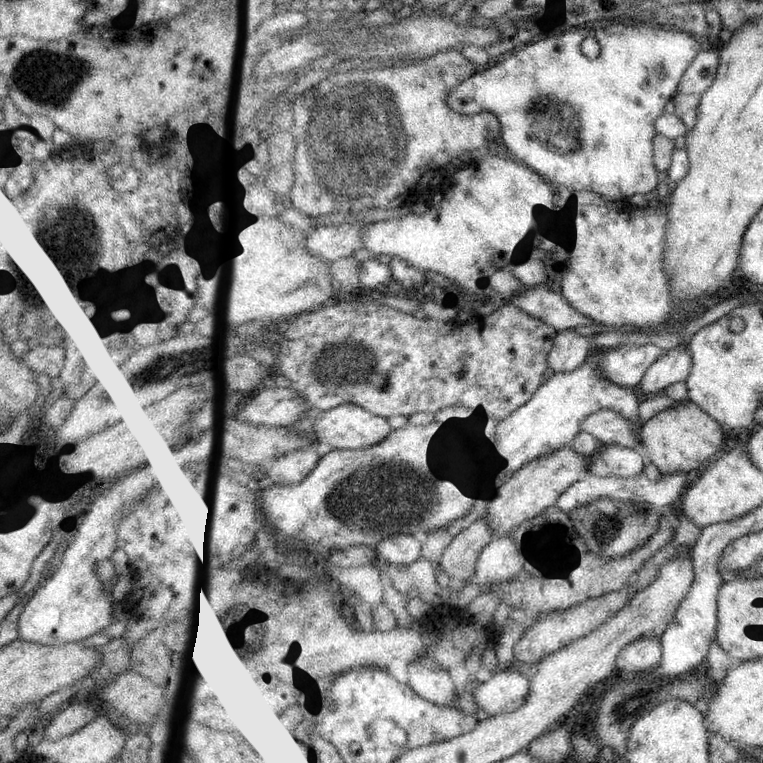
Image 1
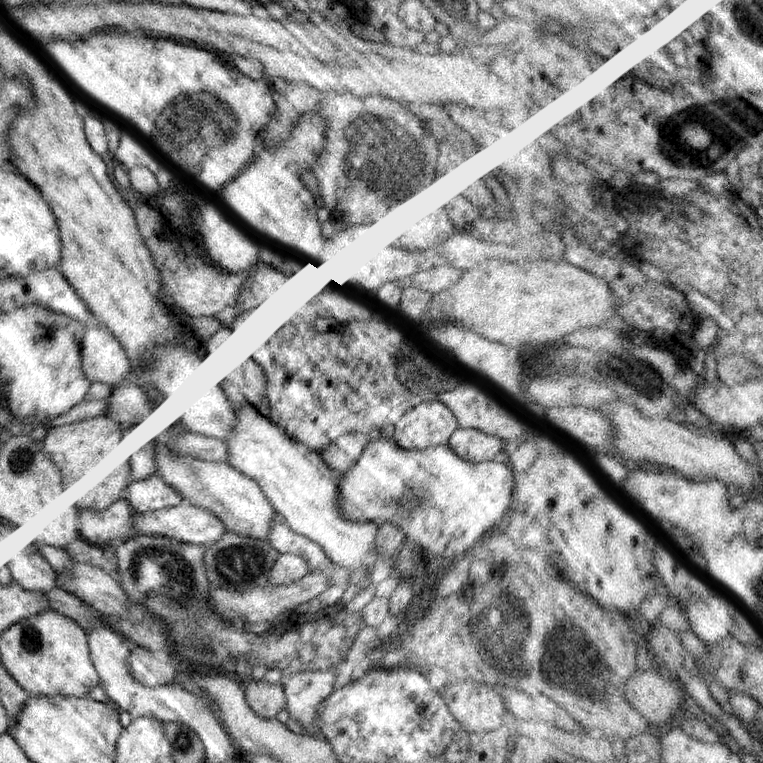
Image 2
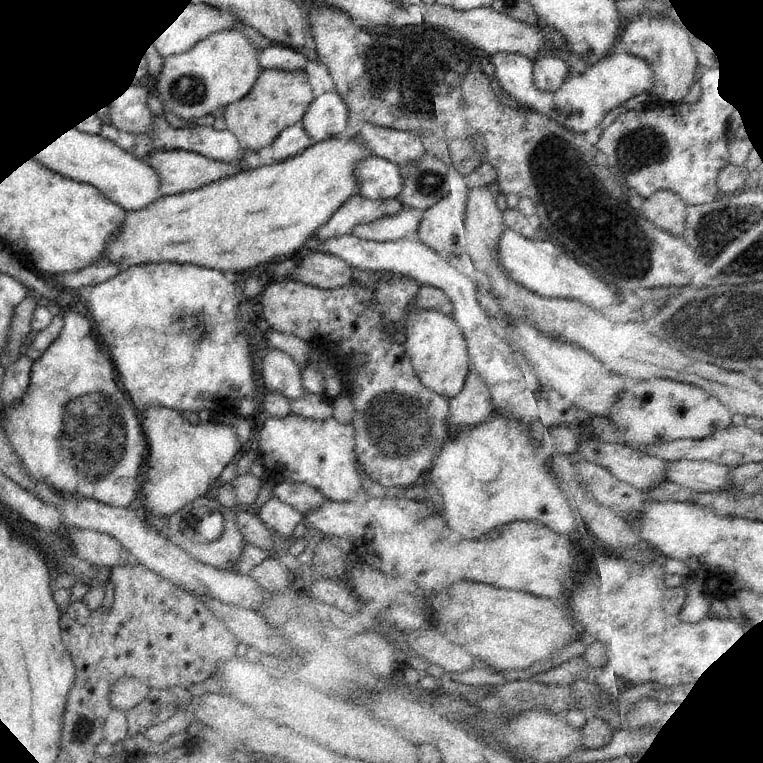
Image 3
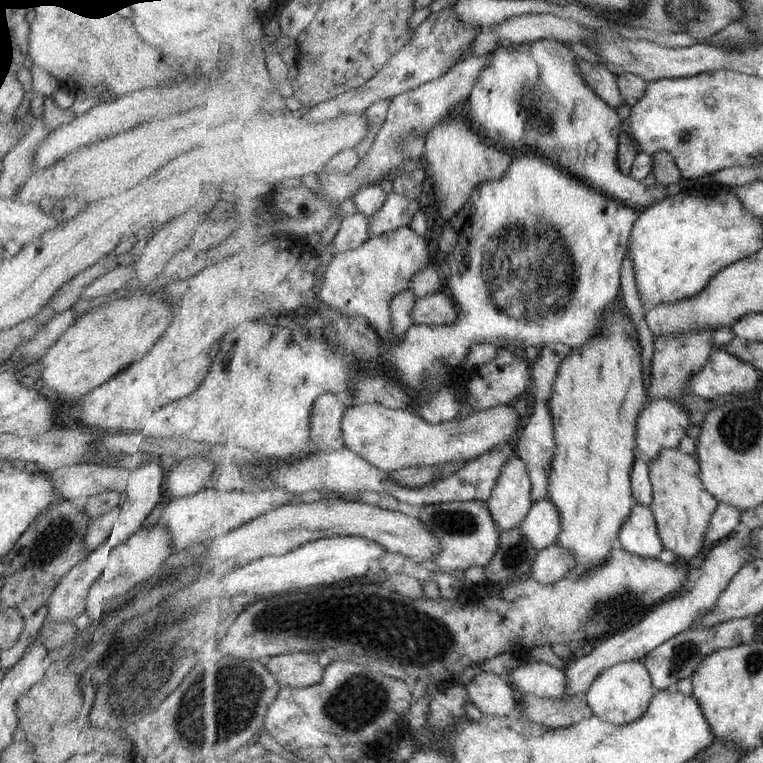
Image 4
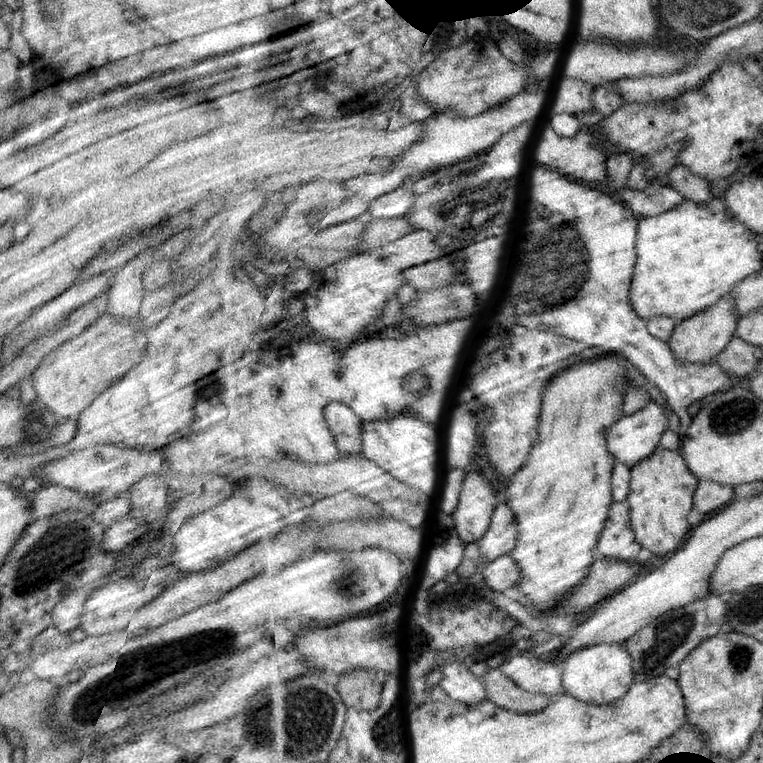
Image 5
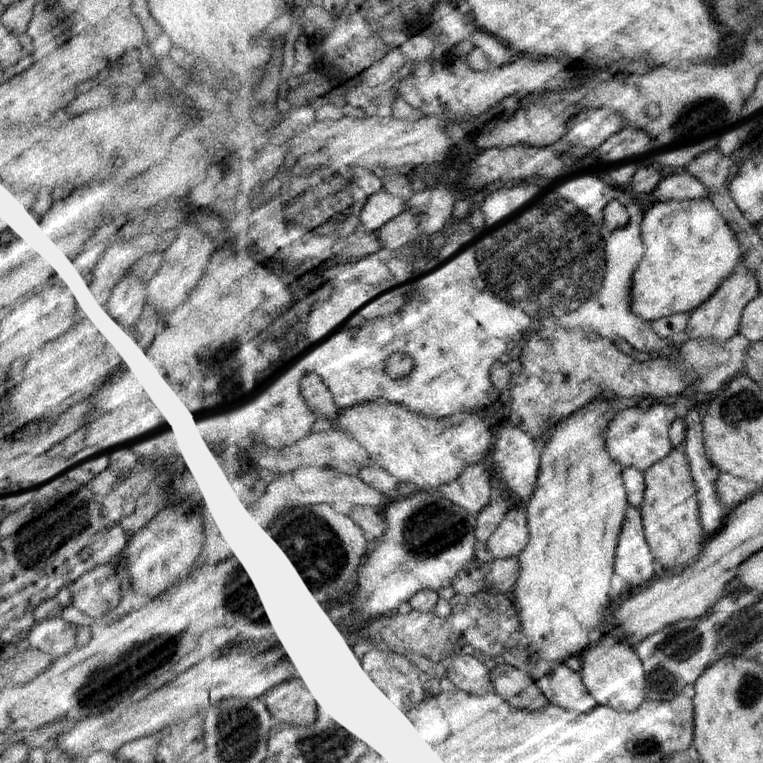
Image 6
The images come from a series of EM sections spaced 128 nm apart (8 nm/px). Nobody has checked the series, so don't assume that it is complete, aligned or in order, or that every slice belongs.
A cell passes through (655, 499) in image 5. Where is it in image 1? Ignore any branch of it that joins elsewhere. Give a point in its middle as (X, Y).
(681, 438)

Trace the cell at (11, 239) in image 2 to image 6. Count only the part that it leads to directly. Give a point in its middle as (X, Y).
(691, 248)

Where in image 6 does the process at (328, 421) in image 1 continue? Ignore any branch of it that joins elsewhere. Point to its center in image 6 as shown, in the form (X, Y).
(423, 450)

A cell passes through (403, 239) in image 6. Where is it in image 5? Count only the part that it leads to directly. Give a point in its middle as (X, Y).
(384, 231)

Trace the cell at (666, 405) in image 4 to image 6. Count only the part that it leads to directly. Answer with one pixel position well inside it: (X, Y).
(639, 439)

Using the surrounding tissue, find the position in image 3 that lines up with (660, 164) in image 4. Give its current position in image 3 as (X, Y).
(32, 307)

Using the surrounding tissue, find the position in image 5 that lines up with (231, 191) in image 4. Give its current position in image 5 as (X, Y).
(217, 214)

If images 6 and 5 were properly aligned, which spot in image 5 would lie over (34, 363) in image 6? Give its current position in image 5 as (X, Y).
(31, 372)

